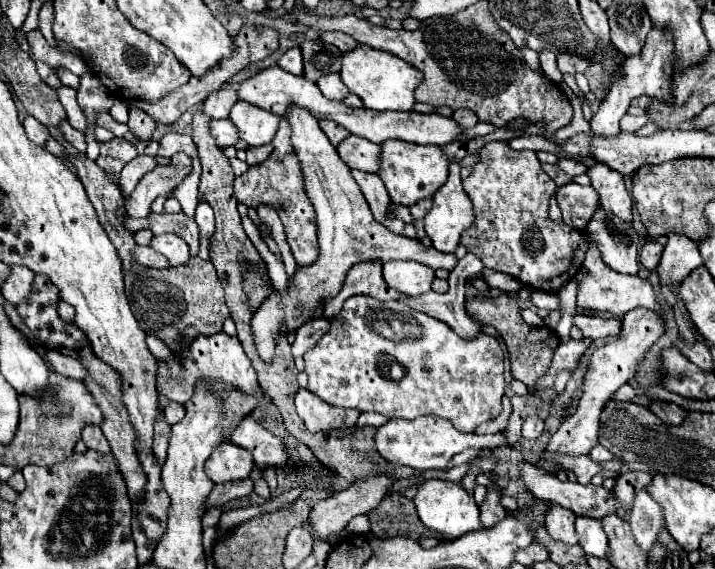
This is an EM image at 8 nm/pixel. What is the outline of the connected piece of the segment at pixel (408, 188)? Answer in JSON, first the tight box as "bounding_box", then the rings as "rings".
{"bounding_box":[380,139,448,207],"rings":[[[388,139],[388,143],[382,143],[380,179],[384,181],[392,203],[410,207],[424,197],[432,197],[446,183],[446,177],[448,159],[438,145],[416,145],[400,139]]]}

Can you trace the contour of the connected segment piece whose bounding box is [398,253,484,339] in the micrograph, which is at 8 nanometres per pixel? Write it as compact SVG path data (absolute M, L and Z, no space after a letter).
M466 253L464 259L460 259L458 265L450 271L448 293L436 295L430 291L430 293L424 293L420 297L404 297L398 301L412 307L414 311L420 311L420 313L426 313L434 319L444 321L464 339L476 337L480 333L480 327L476 321L472 321L472 317L466 315L466 309L464 309L466 295L464 293L466 293L466 277L480 273L482 267L484 265L476 255Z

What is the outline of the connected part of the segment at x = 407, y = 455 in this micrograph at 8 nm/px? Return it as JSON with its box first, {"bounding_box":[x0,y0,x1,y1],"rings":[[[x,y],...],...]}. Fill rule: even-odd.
{"bounding_box":[374,415,506,469],"rings":[[[422,415],[422,417],[416,417],[412,421],[390,419],[376,429],[374,441],[376,441],[378,453],[384,459],[398,461],[398,463],[408,465],[412,469],[444,469],[448,465],[448,461],[452,459],[452,455],[456,455],[464,449],[470,449],[470,447],[474,447],[474,449],[492,447],[492,451],[496,451],[496,455],[500,455],[500,457],[506,453],[506,437],[502,433],[496,433],[496,435],[460,433],[454,429],[454,425],[448,419],[440,419],[434,415],[432,417]]]}

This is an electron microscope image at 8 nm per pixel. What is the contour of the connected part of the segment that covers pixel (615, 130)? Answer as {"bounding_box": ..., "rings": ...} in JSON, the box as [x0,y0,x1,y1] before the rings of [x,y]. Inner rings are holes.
{"bounding_box":[590,27,672,135],"rings":[[[656,27],[650,29],[644,47],[640,49],[640,55],[632,55],[624,61],[622,73],[616,75],[616,83],[612,85],[610,93],[602,101],[598,113],[590,119],[590,127],[594,135],[620,135],[618,121],[626,115],[630,101],[640,95],[648,95],[654,99],[670,101],[670,77],[672,77],[672,35],[668,31],[656,31]]]}

